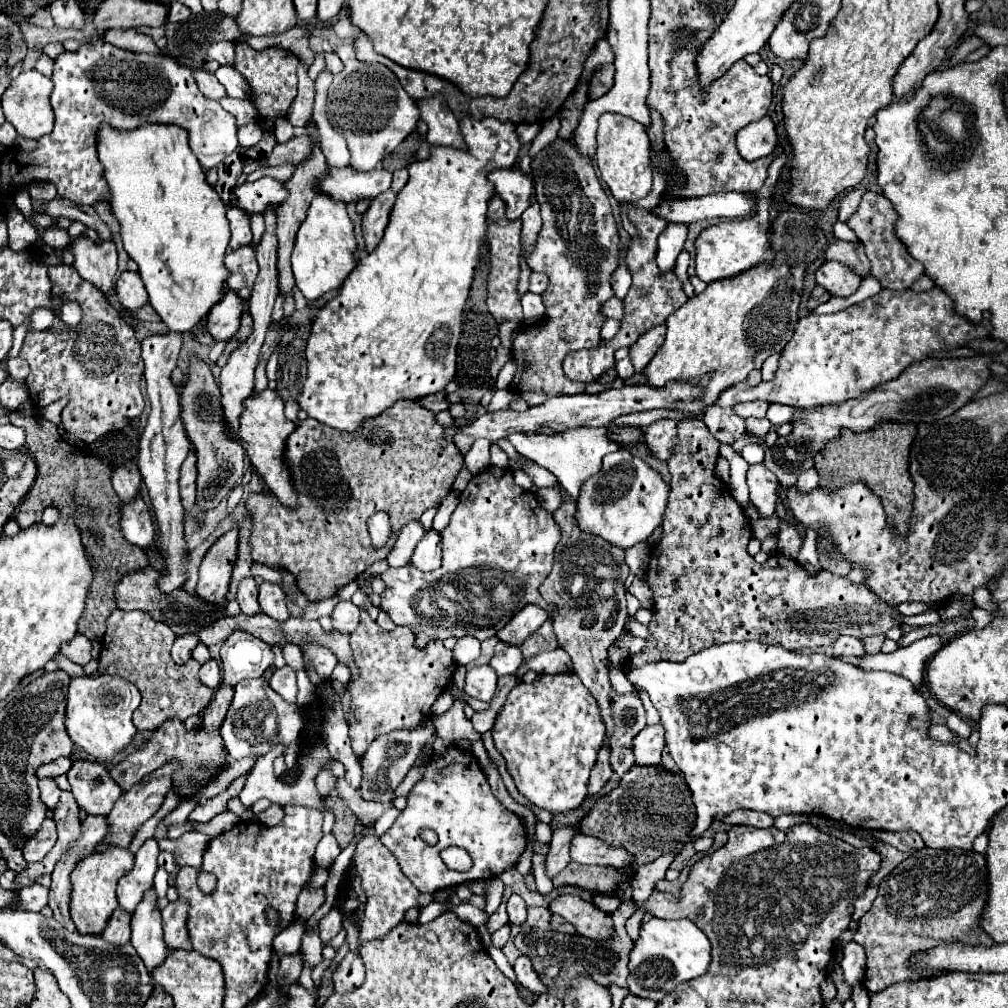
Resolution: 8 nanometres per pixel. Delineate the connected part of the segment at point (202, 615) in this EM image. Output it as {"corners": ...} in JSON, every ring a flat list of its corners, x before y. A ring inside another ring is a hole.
{"corners":[[146,567,138,573,130,573,124,575,122,581,116,587,116,601,118,601,118,609,124,611,134,611,134,609,142,609,148,611,156,621,166,623,176,635,184,635,184,633,198,633,202,627,208,627,210,623,226,617,226,605,218,605,214,609,214,605,208,605,202,601,202,597,198,597,196,593,188,593,186,589,174,589,170,595,162,593,158,587,160,581,160,571]]}

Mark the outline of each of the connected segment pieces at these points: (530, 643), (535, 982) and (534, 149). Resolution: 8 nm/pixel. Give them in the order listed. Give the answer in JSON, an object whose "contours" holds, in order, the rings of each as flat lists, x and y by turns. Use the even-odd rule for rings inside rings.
{"contours":[[[548,619,532,637,528,637,522,645,520,645,520,651,524,655,524,661,528,661,530,657,538,655,538,653,544,653,544,651,554,651,558,649,558,639,556,639,556,633,552,629,552,621]],[[520,955,520,957,516,959,516,963,514,963,514,973,516,973,516,979,520,981,520,985,526,987,530,993,540,995,540,993,546,991,546,987,540,983,540,979,538,979,534,967,532,967,532,961,530,961,528,957]],[[560,113,554,115,550,121,546,121,546,123,542,125,542,131,540,131,538,137,532,141,528,155,530,155,530,157,536,157,538,151,542,151,548,143,552,143,552,141,558,137,558,131,560,131]]]}

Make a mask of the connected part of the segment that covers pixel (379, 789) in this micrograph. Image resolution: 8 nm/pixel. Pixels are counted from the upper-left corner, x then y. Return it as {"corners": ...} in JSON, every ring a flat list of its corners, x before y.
{"corners":[[426,721,426,725,420,725,418,729,412,731,394,731,382,737,376,737,364,757,360,759,362,765,362,797,368,801,378,801,378,803,392,803,394,801,394,791,396,787,404,781,406,773,416,765,416,761,422,755,422,749,436,737,436,729,432,721]]}

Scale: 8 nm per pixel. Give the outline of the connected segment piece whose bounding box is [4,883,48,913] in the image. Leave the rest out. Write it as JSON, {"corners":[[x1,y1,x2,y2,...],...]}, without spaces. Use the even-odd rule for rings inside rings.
{"corners":[[30,885,30,887,22,887,18,891,18,899,16,903,6,905,4,909,16,909,16,911,32,911,38,913,48,901,48,887,42,885]]}

